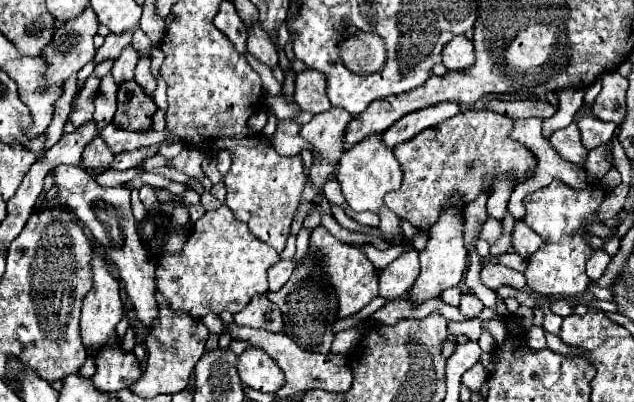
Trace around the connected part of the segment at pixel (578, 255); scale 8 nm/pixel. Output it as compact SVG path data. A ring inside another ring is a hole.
M554 180L550 186L524 198L524 206L526 206L526 214L522 218L524 224L546 240L546 246L542 246L538 252L534 252L528 258L528 268L524 272L528 280L528 288L536 296L546 296L546 298L558 294L574 296L588 288L590 278L586 276L584 266L588 260L588 252L592 252L592 248L584 240L584 236L588 236L584 226L596 220L594 212L598 210L604 198L606 194L600 192L598 188L572 190L560 180Z

